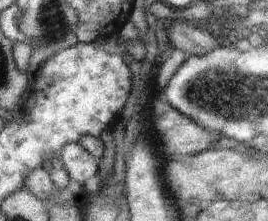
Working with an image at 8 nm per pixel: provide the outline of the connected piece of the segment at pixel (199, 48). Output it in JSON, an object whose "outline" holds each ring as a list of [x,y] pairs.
{"outline":[[[185,20],[170,21],[167,35],[175,49],[184,53],[185,59],[208,52],[220,42],[213,38],[207,30],[200,29]]]}

